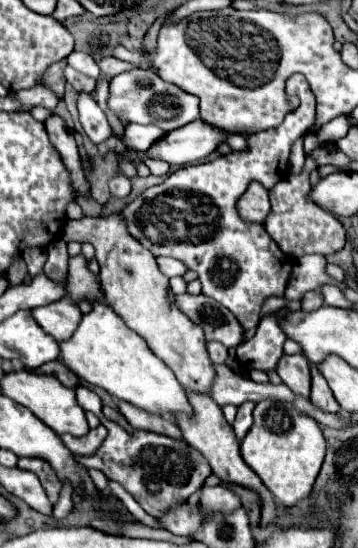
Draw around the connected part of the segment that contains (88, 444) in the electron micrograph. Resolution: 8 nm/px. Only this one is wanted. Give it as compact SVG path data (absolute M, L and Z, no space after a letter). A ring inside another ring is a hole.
M100 424L98 428L94 428L94 430L90 430L86 436L82 436L82 438L74 438L74 436L70 436L70 434L62 434L60 436L60 440L64 442L64 446L72 452L72 454L78 454L78 456L88 456L88 454L94 454L98 448L100 448L100 444L104 442L104 438L106 438L106 428Z

